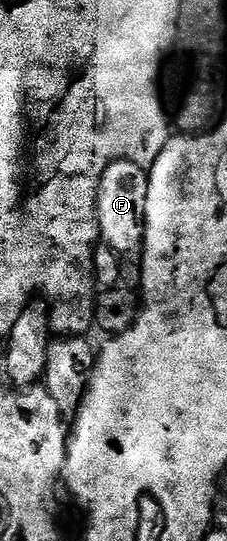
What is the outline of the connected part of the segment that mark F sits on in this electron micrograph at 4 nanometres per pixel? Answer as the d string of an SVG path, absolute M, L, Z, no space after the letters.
M125 159L111 163L102 173L96 190L96 220L100 230L99 242L116 251L120 257L132 255L144 246L146 193L148 171Z

